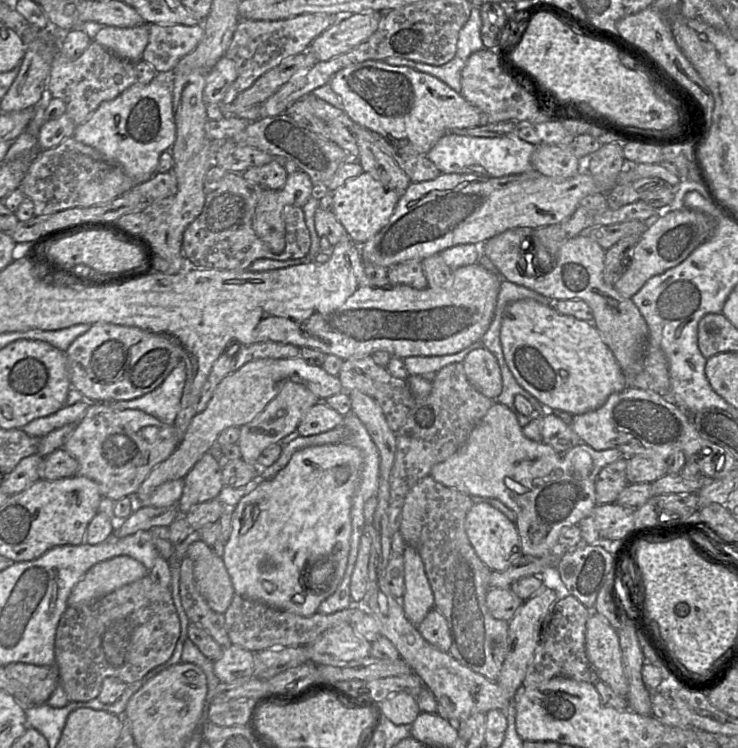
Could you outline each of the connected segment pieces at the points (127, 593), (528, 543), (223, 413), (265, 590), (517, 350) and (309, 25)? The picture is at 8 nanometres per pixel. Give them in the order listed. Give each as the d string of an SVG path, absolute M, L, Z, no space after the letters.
M149 575L88 603L67 607L58 623L55 637L55 666L59 683L69 702L96 699L107 677L132 684L173 654L180 635L180 620L172 600L171 589L155 583Z
M494 403L486 415L471 431L465 444L445 461L435 465L430 476L444 486L454 488L469 496L490 497L500 500L517 516L517 532L523 555L541 557L548 555L558 545L563 528L577 525L591 515L597 506L595 480L607 465L627 458L617 449L596 451L581 443L568 451L558 452L543 442L528 439L513 411L506 405Z
M300 356L285 359L261 358L244 364L218 384L207 407L192 418L176 450L150 471L134 494L136 506L149 499L161 484L184 479L200 458L215 445L222 431L229 427L244 426L254 420L279 393L286 380L305 385L320 401L344 391L338 376L330 375L320 366L309 365Z
M345 442L307 447L295 452L286 467L273 478L261 480L254 490L241 498L232 510L232 530L229 539L224 545L222 556L235 594L303 617L309 617L317 613L320 604L336 591L347 567L352 532L352 498L359 482L362 464L363 456L361 451Z
M534 299L510 303L503 314L500 340L506 364L517 383L542 405L572 415L581 415L602 407L614 393L624 391L626 376L615 356L592 322L560 314L553 304Z
M312 13L274 21L240 20L225 55L235 62L238 75L220 104L229 105L265 72L278 66L283 60L308 50L313 40L333 25L338 17Z

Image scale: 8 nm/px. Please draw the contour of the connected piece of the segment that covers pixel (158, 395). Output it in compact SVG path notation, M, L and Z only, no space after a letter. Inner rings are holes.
M180 361L155 390L132 400L108 402L118 410L138 409L173 425L180 410L186 382L186 366Z

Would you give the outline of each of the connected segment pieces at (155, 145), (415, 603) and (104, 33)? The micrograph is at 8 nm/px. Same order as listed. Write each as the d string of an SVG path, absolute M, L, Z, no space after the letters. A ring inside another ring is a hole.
M171 72L157 73L154 79L148 84L142 84L136 81L136 83L134 83L132 86L127 88L116 98L109 101L102 102L100 106L89 116L89 118L85 122L76 126L73 133L73 137L77 141L96 149L102 155L103 159L107 163L120 167L124 171L124 173L128 175L131 179L133 179L136 183L144 183L148 181L157 172L159 158L163 152L169 151L171 149L175 141L175 136L176 136L176 126L175 126L175 120L173 115Z
M410 545L403 552L404 594L401 603L409 621L418 626L435 607L434 595L419 553Z
M149 24L131 28L103 26L92 32L92 40L133 63L142 60L149 41Z

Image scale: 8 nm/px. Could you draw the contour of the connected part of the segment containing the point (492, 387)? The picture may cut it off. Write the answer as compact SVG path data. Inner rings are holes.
M487 348L470 351L462 365L468 380L480 393L493 400L500 395L501 369L497 358Z

